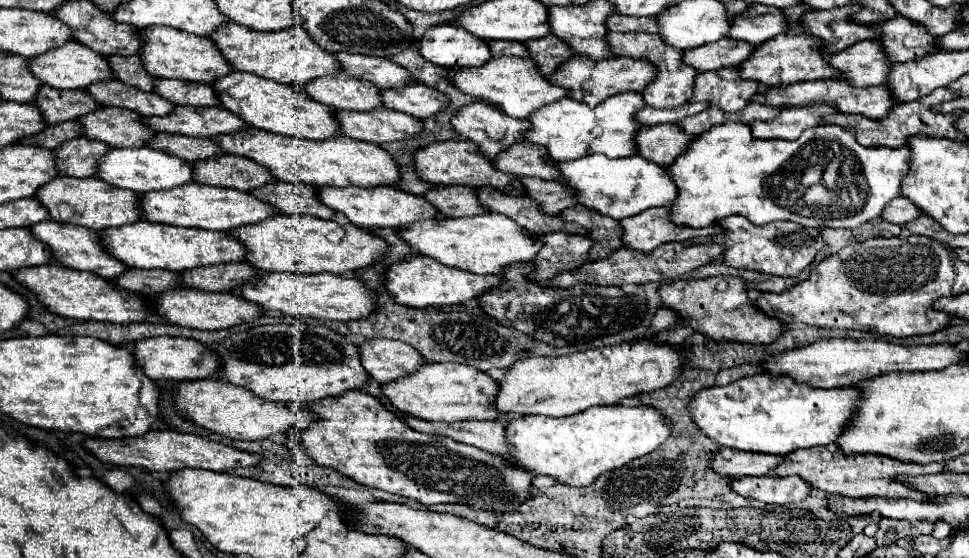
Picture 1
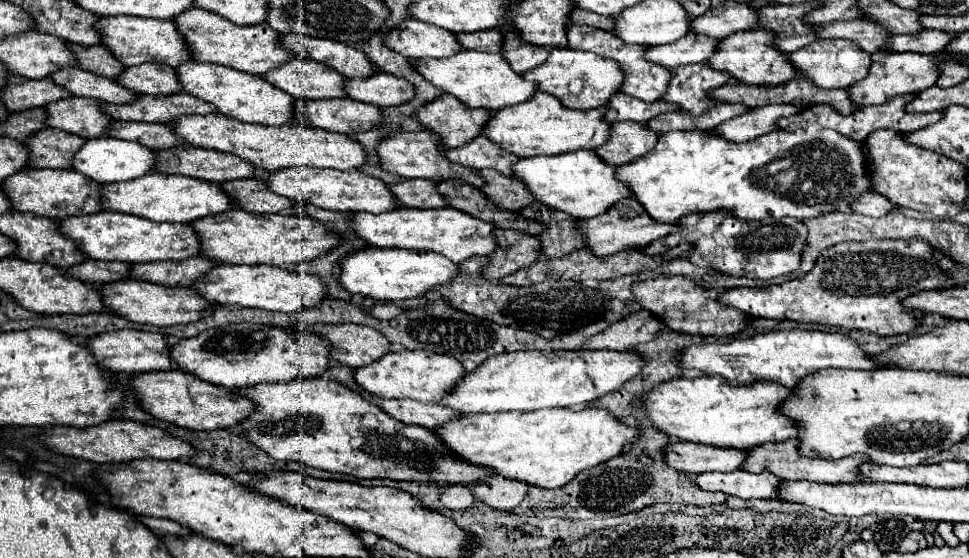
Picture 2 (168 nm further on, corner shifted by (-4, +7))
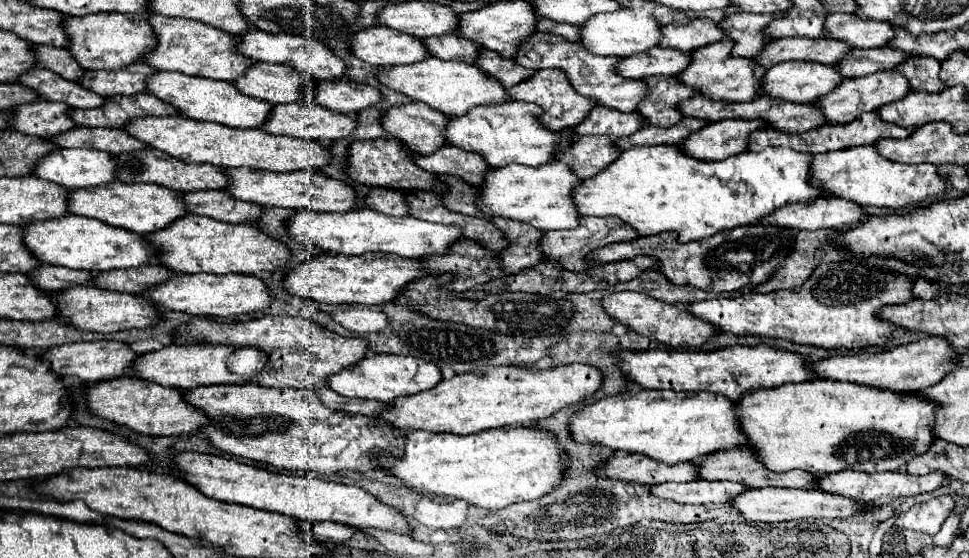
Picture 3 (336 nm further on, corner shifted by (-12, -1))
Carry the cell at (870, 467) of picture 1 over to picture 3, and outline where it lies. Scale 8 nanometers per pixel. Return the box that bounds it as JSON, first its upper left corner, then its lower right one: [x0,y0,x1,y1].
[700,449,816,489]

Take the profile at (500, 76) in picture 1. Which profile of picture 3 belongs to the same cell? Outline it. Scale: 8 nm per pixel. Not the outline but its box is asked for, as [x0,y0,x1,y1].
[376,57,510,117]

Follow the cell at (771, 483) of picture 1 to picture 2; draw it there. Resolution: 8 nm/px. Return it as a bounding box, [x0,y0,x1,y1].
[694,473,780,499]

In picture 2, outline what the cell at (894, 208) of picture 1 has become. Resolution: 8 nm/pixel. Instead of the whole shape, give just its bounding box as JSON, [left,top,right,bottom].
[850,193,894,217]

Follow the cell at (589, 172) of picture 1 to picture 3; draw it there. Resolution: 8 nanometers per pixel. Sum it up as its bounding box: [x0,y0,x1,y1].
[476,161,578,231]

